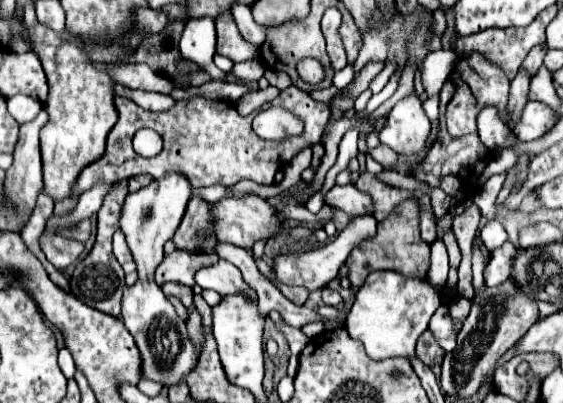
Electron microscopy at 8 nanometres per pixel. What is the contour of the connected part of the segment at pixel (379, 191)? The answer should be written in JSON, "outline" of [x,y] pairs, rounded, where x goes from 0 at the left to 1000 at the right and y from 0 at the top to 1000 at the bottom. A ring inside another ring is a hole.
{"outline":[[[645,427],[638,437],[638,447],[631,452],[631,462],[641,471],[641,476],[652,476],[659,481],[663,501],[666,501],[666,541],[670,551],[684,546],[691,536],[691,526],[698,526],[712,501],[719,496],[737,496],[744,476],[723,476],[723,471],[712,471],[712,467],[698,467],[691,457],[680,457],[677,447],[670,447],[659,427]]]}

